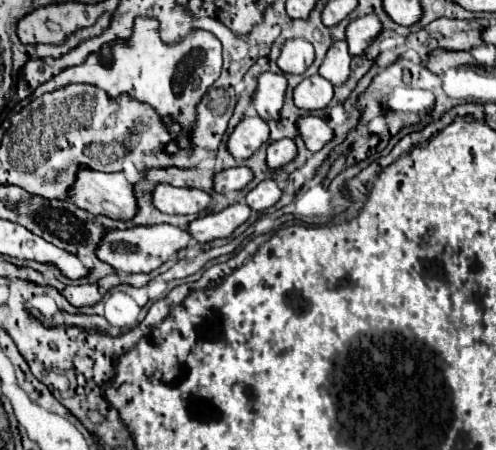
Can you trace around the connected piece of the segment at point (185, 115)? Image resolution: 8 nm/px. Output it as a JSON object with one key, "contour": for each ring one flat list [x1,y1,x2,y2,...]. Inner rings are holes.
{"contour":[[144,17,136,19,134,35,128,41,116,41,114,47,104,45,102,55,106,59,114,59,114,65,110,69,100,65,98,55,90,55,84,65,68,67,60,75,40,85,34,91,32,99,72,83,90,83,106,91,110,99,116,99,126,93,140,103,148,103,166,125,180,123,182,133,192,135,192,127,196,123,196,105,202,101,208,87,220,77,222,69,222,45,212,33,196,29,180,43,166,45,158,37,158,21]]}

